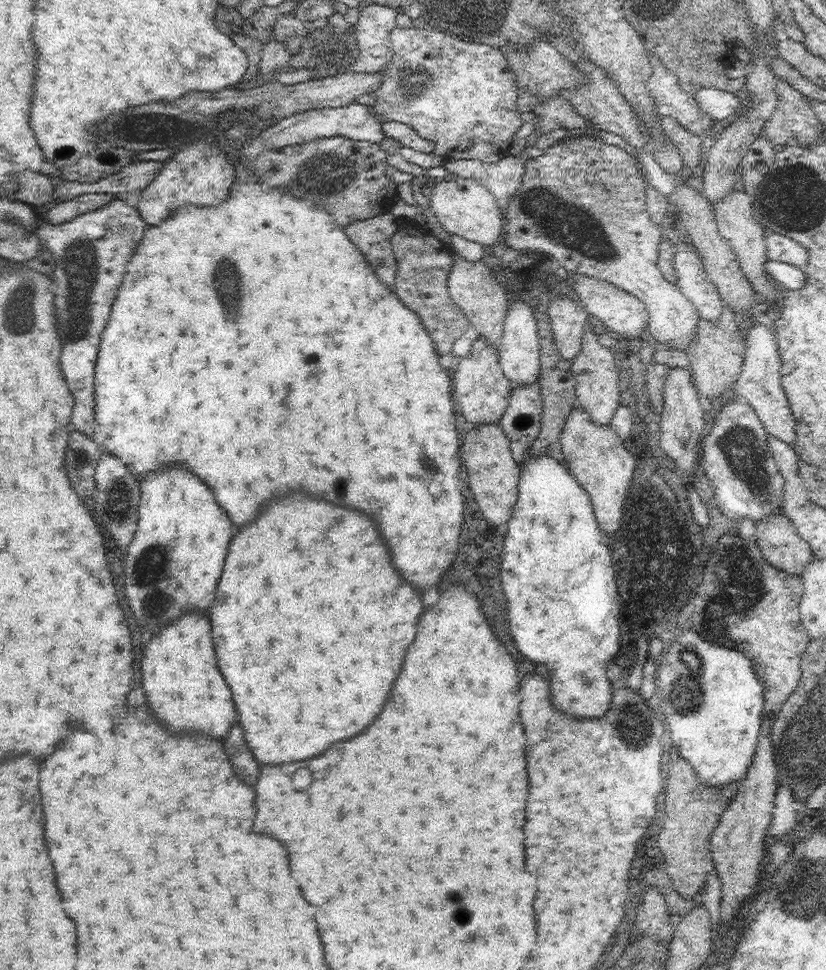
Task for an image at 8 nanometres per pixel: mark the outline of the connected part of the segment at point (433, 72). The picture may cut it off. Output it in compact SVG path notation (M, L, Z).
M428 25L424 29L418 28L398 28L397 26L390 32L390 40L392 44L392 51L394 55L392 56L391 63L386 67L386 76L384 76L384 82L382 86L376 90L376 98L374 105L371 106L373 114L381 120L385 121L398 121L402 124L408 124L410 128L416 131L416 134L424 140L432 140L434 143L434 155L438 157L448 157L452 156L452 159L476 159L484 163L492 164L498 163L502 158L509 156L509 149L511 148L512 138L514 134L518 132L520 126L522 126L522 118L520 117L521 112L517 107L518 89L516 76L514 75L511 66L507 62L502 49L498 47L492 47L486 44L479 44L474 42L466 42L458 39L457 37L452 37L446 35L439 31L436 27Z

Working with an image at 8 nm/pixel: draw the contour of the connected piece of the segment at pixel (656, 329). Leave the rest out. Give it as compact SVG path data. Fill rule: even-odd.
M565 137L564 143L544 150L538 158L530 158L518 192L509 200L505 212L504 234L506 244L516 250L540 250L556 258L566 270L605 280L645 304L649 312L647 330L656 342L671 350L684 349L695 340L699 312L678 285L668 279L656 267L658 244L662 235L658 224L653 224L647 211L646 182L641 165L632 155L616 147L599 142L594 137Z

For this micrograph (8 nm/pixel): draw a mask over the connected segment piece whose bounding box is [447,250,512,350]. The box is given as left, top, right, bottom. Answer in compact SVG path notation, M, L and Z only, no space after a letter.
M452 250L454 264L450 271L447 289L452 301L454 301L466 316L469 326L476 329L476 334L485 338L489 345L499 350L501 343L504 321L508 312L510 296L505 288L490 274L490 268L481 260L470 263L462 259L458 253Z

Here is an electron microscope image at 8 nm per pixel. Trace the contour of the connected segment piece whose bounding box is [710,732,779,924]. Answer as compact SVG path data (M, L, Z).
M763 732L759 737L756 754L745 776L746 778L739 782L738 792L730 806L721 814L710 839L711 857L717 876L722 882L719 920L724 924L734 921L739 905L748 898L757 896L757 886L763 883L759 882L762 869L760 864L766 859L763 840L769 832L775 805L774 797L779 787L770 732Z

